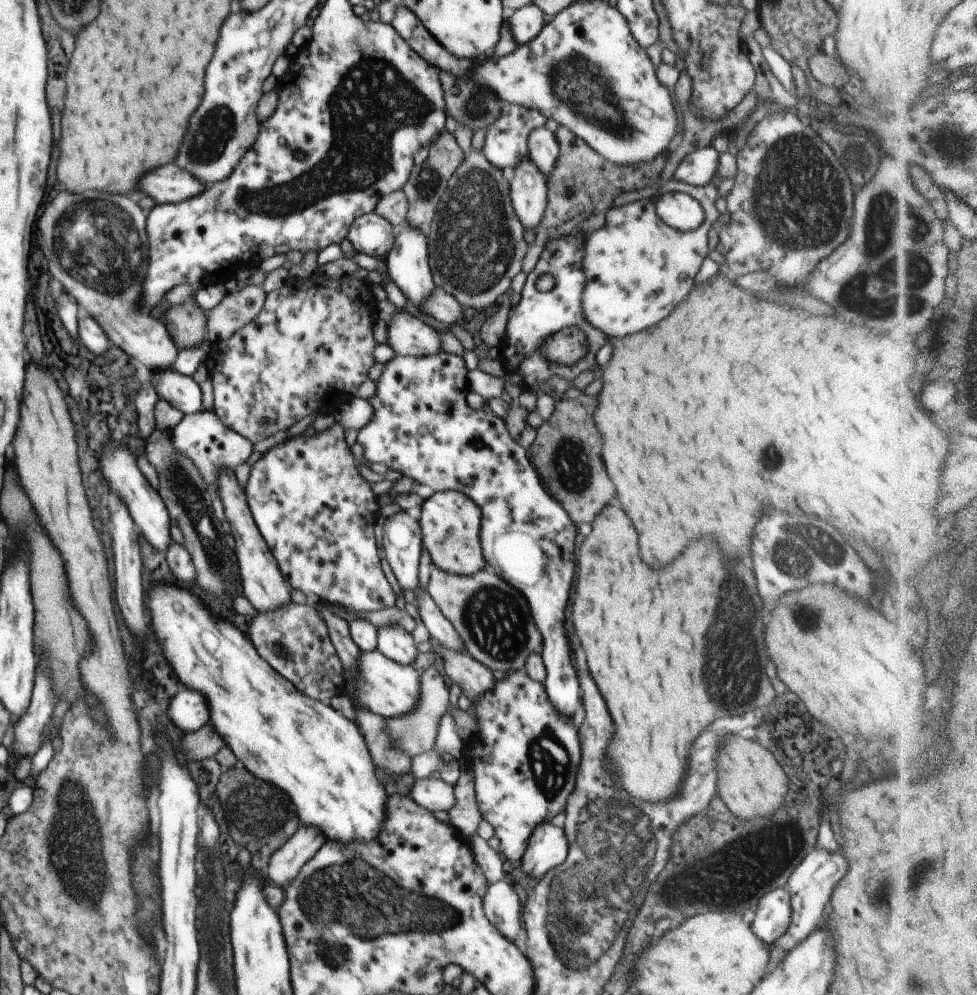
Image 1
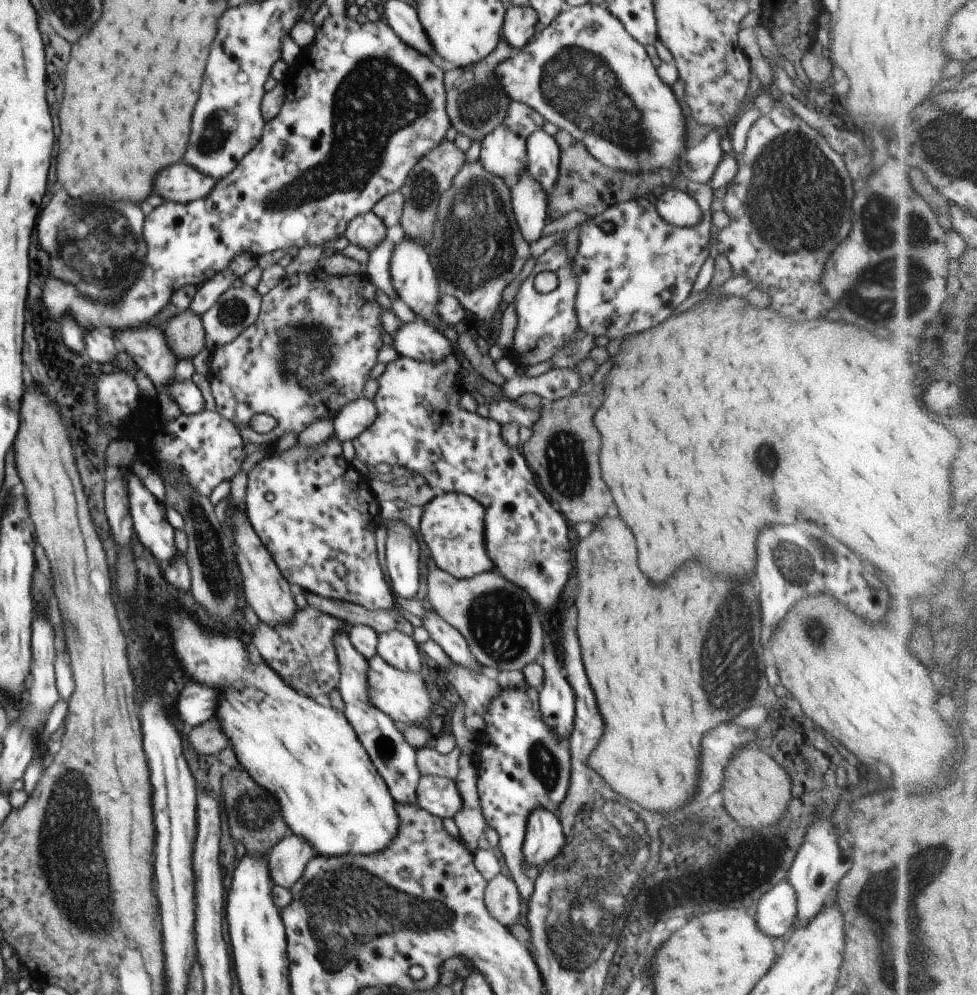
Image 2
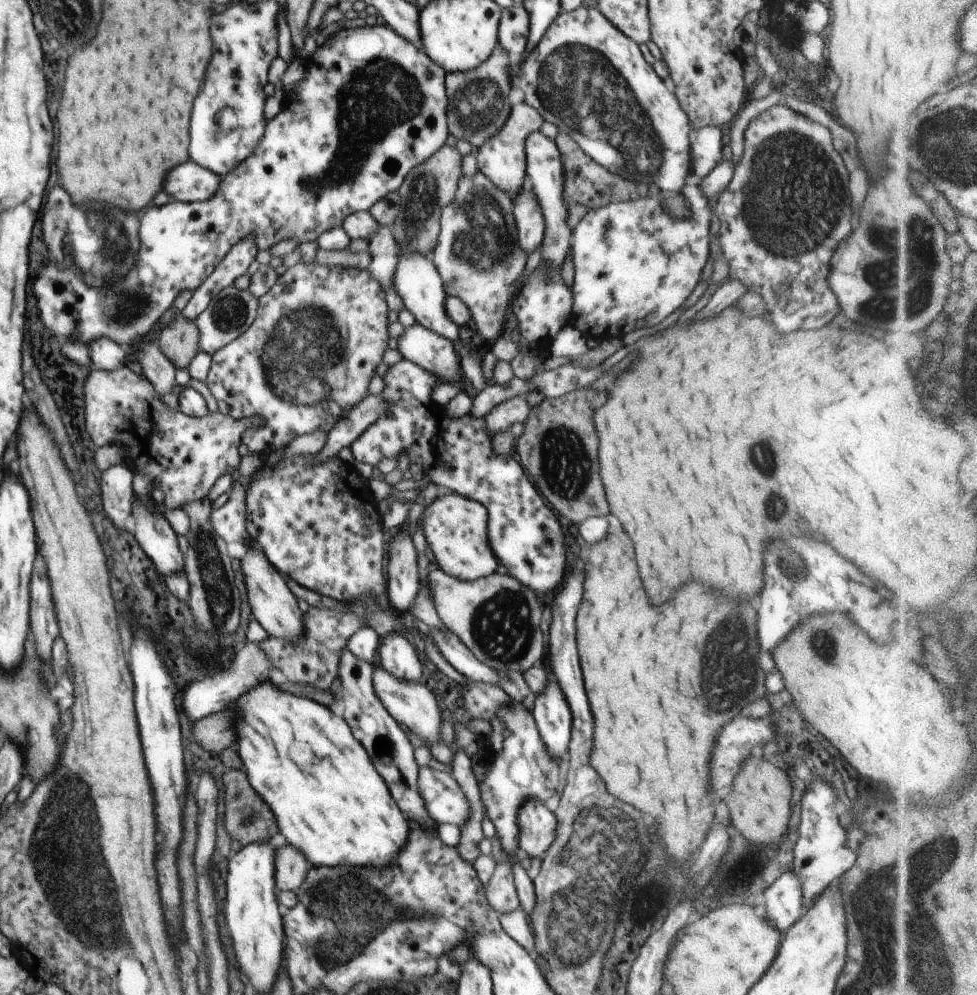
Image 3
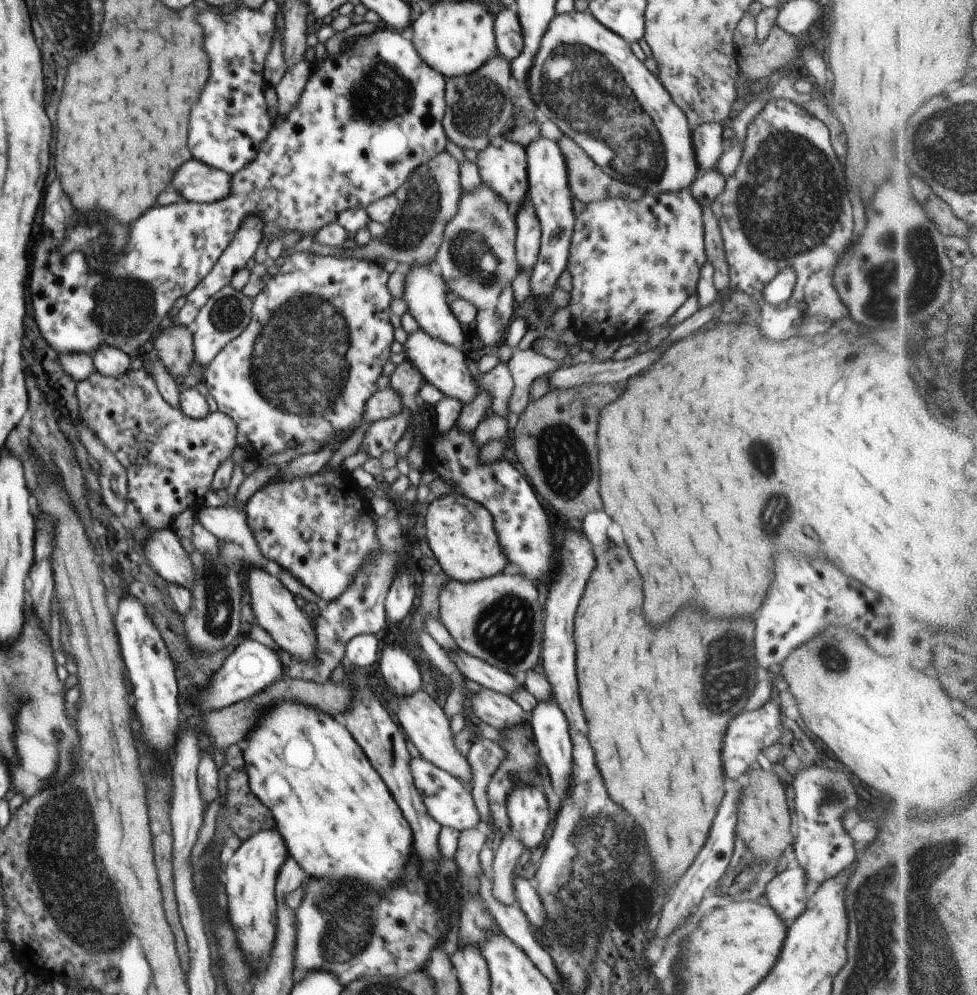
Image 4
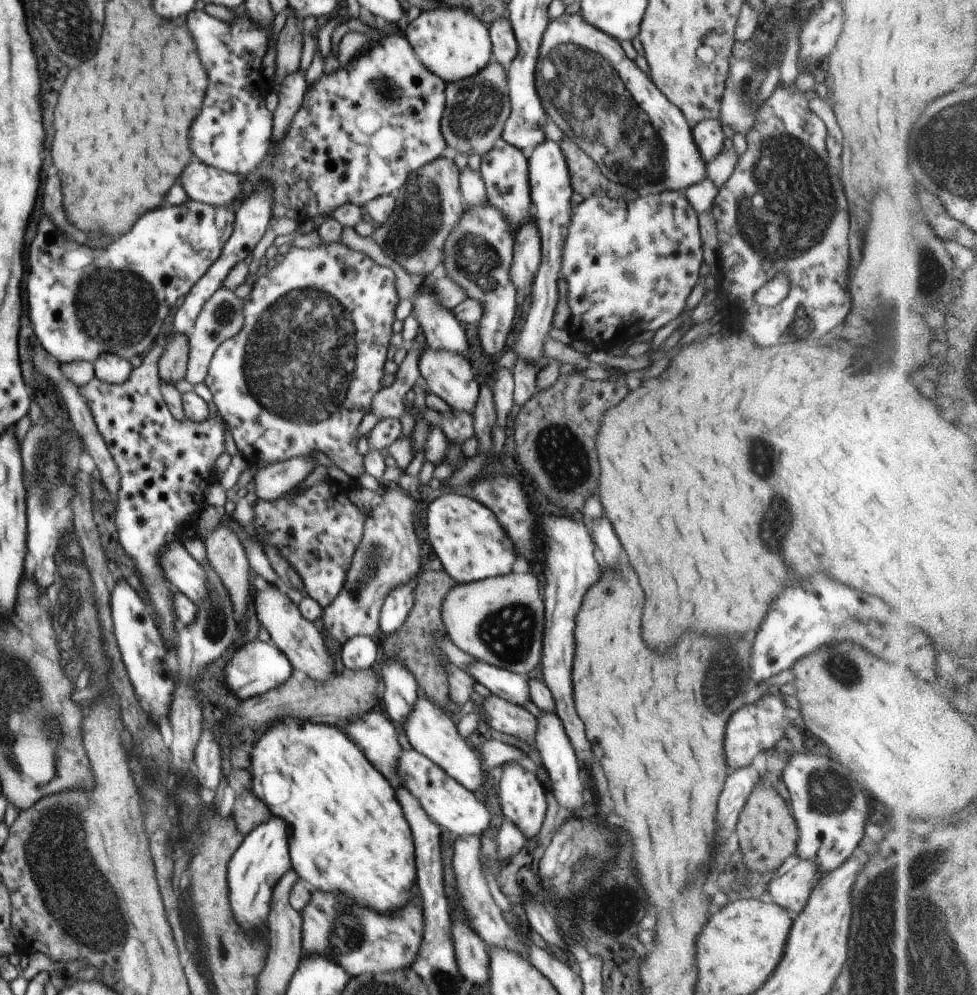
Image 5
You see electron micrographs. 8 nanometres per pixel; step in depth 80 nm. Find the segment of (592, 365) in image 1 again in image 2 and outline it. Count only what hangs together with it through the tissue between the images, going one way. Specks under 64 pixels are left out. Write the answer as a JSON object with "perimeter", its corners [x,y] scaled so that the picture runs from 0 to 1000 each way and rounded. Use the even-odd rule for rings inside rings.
{"perimeter":[[[572,243],[551,257],[547,270],[527,296],[529,329],[522,357],[518,360],[522,360],[530,369],[540,370],[551,364],[564,364],[567,371],[592,372],[590,366],[604,358],[604,352],[613,342],[592,327],[589,311],[592,280],[586,272],[588,260],[581,258],[578,246],[578,243]],[[557,271],[567,273],[571,279],[569,290],[559,295],[550,294],[546,286],[549,275]]]}

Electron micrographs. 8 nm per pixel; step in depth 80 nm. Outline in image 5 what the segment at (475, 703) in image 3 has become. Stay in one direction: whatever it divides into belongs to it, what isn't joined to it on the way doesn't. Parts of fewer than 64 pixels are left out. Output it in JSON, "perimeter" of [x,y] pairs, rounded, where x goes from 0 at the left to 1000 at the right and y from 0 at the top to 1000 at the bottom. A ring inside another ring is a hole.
{"perimeter":[[[510,698],[489,702],[489,706],[502,731],[547,748],[550,722],[540,713],[520,706]]]}

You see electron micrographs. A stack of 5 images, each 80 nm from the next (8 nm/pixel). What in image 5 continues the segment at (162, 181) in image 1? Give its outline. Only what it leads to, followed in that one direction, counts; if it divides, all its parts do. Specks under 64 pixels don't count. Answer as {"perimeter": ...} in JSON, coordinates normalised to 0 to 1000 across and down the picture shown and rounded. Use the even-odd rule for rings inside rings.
{"perimeter":[[[199,161],[197,165],[192,165],[184,177],[186,189],[190,191],[190,195],[198,202],[205,202],[212,206],[229,207],[241,204],[244,200],[248,202],[249,184],[245,176],[238,176],[236,173],[231,173],[218,167],[209,165],[207,162]]]}

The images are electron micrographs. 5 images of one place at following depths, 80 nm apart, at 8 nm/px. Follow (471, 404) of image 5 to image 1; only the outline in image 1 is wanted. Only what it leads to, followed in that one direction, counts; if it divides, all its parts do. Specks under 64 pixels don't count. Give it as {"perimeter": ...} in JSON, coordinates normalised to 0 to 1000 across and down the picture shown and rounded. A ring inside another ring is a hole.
{"perimeter":[[[407,313],[396,324],[396,346],[406,357],[441,357],[451,352],[448,333],[418,313]]]}

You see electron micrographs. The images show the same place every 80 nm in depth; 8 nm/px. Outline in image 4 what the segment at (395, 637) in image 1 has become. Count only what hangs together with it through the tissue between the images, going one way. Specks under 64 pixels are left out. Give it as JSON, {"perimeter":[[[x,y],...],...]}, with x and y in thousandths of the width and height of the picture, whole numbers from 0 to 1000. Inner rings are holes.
{"perimeter":[[[403,645],[389,657],[389,677],[402,701],[423,698],[432,689],[429,666],[420,655]]]}

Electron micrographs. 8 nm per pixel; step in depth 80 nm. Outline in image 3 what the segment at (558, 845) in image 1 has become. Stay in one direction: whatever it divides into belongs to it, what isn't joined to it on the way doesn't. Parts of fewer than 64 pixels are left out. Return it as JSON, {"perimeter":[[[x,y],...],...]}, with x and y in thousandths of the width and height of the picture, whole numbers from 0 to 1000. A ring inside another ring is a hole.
{"perimeter":[[[540,802],[530,814],[530,848],[535,859],[557,860],[569,842],[569,820],[551,802]]]}

